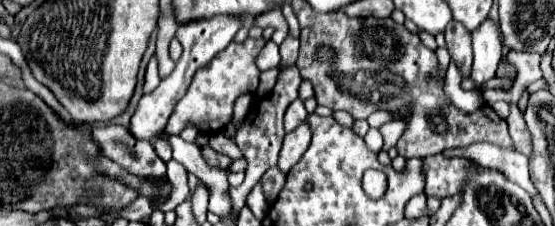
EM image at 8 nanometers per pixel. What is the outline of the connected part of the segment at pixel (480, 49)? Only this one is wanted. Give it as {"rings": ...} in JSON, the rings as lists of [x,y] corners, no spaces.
{"rings":[[[487,17],[483,21],[483,25],[473,33],[475,61],[473,61],[471,79],[477,85],[483,85],[491,77],[495,77],[497,65],[503,57],[501,49],[503,49],[503,45],[501,45],[501,39],[499,39],[499,25],[491,17]]]}

